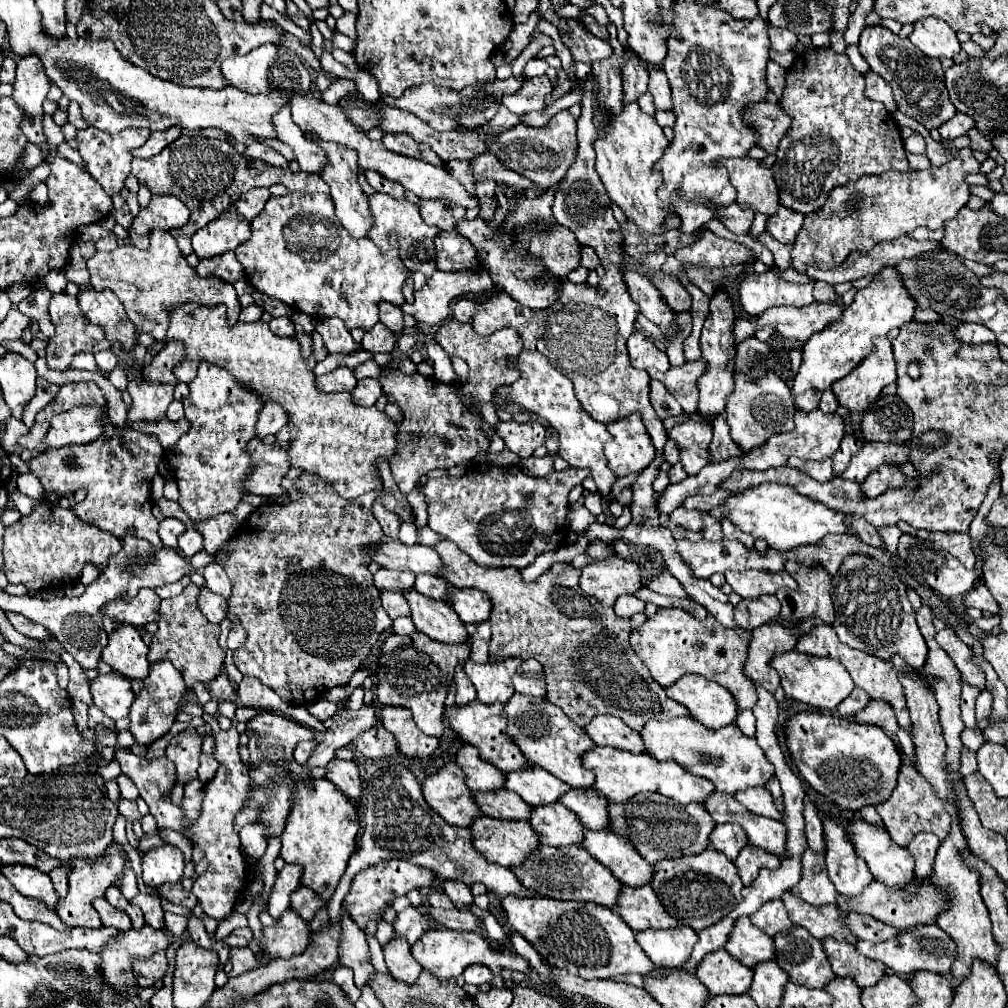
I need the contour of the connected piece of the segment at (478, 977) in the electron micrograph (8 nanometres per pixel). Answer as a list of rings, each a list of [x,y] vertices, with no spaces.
[[[470,965],[464,973],[462,973],[464,981],[470,985],[482,985],[488,983],[492,979],[492,971],[486,969],[484,965]]]

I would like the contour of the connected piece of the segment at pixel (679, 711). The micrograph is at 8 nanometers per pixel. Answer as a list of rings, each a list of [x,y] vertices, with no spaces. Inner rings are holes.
[[[442,541],[436,545],[436,551],[440,553],[444,561],[444,573],[446,581],[454,587],[472,587],[478,591],[484,591],[492,599],[492,641],[490,641],[490,657],[496,659],[496,663],[518,657],[518,659],[536,659],[544,667],[546,675],[546,701],[552,705],[558,705],[576,725],[586,727],[592,717],[596,715],[616,715],[620,717],[628,727],[640,731],[650,719],[662,721],[662,719],[674,719],[674,717],[688,717],[688,709],[670,697],[666,697],[664,687],[656,685],[656,681],[650,677],[644,663],[636,657],[628,643],[628,633],[632,631],[630,621],[624,621],[622,617],[616,617],[614,609],[608,605],[600,605],[594,597],[588,597],[582,593],[578,585],[580,569],[574,569],[570,563],[554,563],[546,573],[542,573],[536,581],[526,583],[520,577],[518,569],[488,569],[478,563],[474,563],[466,553],[462,553],[452,541]]]

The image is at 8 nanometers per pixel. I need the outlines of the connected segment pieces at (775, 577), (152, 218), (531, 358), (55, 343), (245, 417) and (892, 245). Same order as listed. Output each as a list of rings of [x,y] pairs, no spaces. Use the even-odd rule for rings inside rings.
[[[742,571],[742,573],[726,573],[726,581],[732,589],[744,599],[758,599],[760,595],[774,595],[778,589],[798,589],[798,583],[784,573],[768,573],[768,571]]]
[[[152,195],[146,207],[140,207],[138,215],[128,227],[128,241],[138,249],[148,247],[148,233],[152,229],[178,229],[186,225],[190,217],[188,207],[172,195]]]
[[[522,351],[520,353],[520,365],[518,365],[520,377],[518,381],[514,381],[508,389],[506,397],[500,397],[498,389],[492,393],[492,405],[500,407],[500,405],[520,405],[544,419],[548,419],[554,429],[560,435],[560,449],[558,455],[568,461],[572,467],[582,467],[582,469],[590,469],[590,475],[596,481],[596,487],[602,495],[608,495],[612,483],[616,481],[614,473],[608,469],[606,465],[606,455],[604,455],[604,443],[612,439],[612,435],[608,433],[604,423],[594,421],[588,411],[580,405],[580,401],[574,395],[574,387],[572,381],[562,375],[560,371],[556,371],[548,359],[536,351]]]
[[[68,293],[52,295],[50,317],[52,317],[52,323],[56,327],[56,335],[48,341],[48,347],[46,347],[46,361],[48,361],[50,369],[68,369],[68,365],[70,365],[70,361],[76,353],[82,353],[82,351],[100,353],[100,351],[110,349],[110,343],[104,337],[104,329],[100,325],[90,323],[84,317],[84,313],[78,309],[78,299],[76,297],[72,297]]]
[[[200,363],[196,379],[188,387],[190,387],[190,395],[182,403],[184,403],[186,419],[190,423],[190,431],[184,437],[180,437],[176,447],[164,451],[164,461],[168,463],[168,467],[172,467],[170,471],[178,483],[180,507],[190,519],[200,521],[200,519],[216,517],[226,511],[234,511],[236,505],[246,495],[244,481],[248,479],[254,467],[246,451],[246,445],[256,437],[256,417],[264,407],[264,401],[260,393],[252,393],[250,389],[244,389],[244,385],[236,383],[236,377],[232,377],[232,373],[210,363]]]
[[[902,235],[898,239],[876,245],[868,253],[852,253],[844,265],[832,267],[830,271],[820,271],[816,267],[810,267],[806,275],[816,281],[828,281],[836,285],[836,283],[854,281],[866,275],[876,275],[882,267],[890,267],[900,263],[902,259],[912,259],[912,257],[918,257],[920,253],[930,253],[930,251],[948,253],[948,249],[944,249],[938,241],[914,241],[910,235]]]

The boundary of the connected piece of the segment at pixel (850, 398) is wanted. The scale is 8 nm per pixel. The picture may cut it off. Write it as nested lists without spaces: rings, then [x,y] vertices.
[[[878,337],[876,339],[876,351],[866,357],[848,377],[836,381],[832,385],[832,393],[836,395],[836,401],[840,407],[846,407],[850,413],[864,413],[880,395],[880,391],[896,381],[896,361],[892,355],[892,345],[888,337]]]

